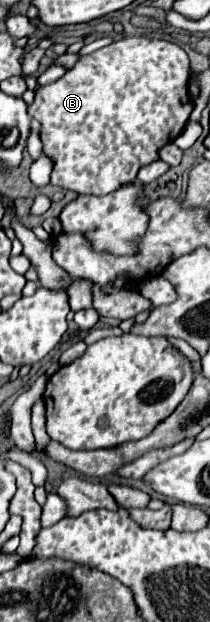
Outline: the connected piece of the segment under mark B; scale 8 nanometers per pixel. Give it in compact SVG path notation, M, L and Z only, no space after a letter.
M130 36L130 38L122 38L122 40L116 40L112 42L110 46L104 46L88 56L82 56L74 68L70 68L62 78L58 78L56 82L44 86L44 88L38 88L36 90L36 98L32 102L32 106L28 108L28 112L40 120L42 124L42 144L44 144L44 154L48 154L52 160L54 160L54 170L52 170L52 176L50 176L50 184L58 184L62 188L68 188L72 192L78 192L78 194L96 194L96 196L102 196L102 194L108 194L116 188L120 188L122 184L128 184L128 182L134 182L136 180L136 174L138 174L138 168L148 164L148 162L154 162L158 158L158 148L162 148L164 144L172 142L184 128L192 108L194 108L194 102L192 102L192 96L188 92L188 80L190 80L190 60L188 60L188 54L174 42L166 42L166 40L156 40L156 38L146 38L146 36Z

